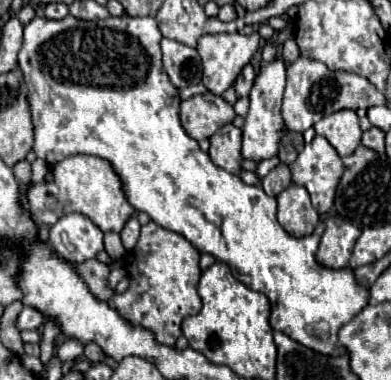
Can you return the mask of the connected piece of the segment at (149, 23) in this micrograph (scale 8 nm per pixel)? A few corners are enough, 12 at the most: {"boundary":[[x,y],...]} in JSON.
{"boundary":[[35,16],[37,158],[127,202],[327,356],[369,302],[179,122],[153,16]]}

